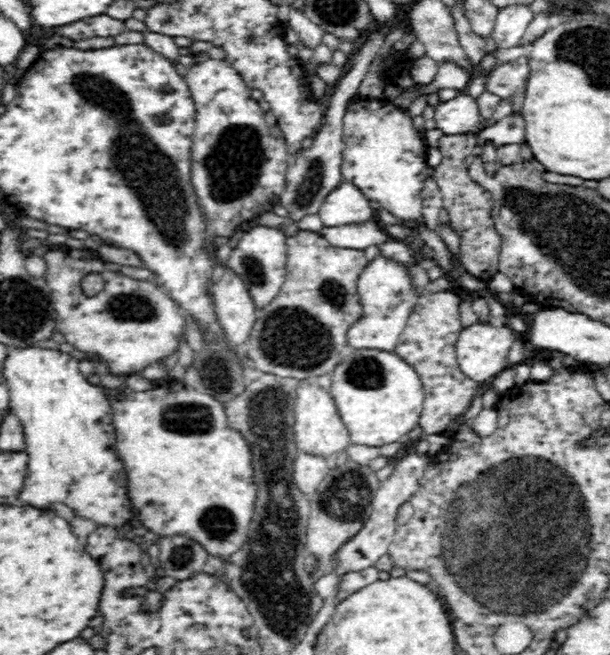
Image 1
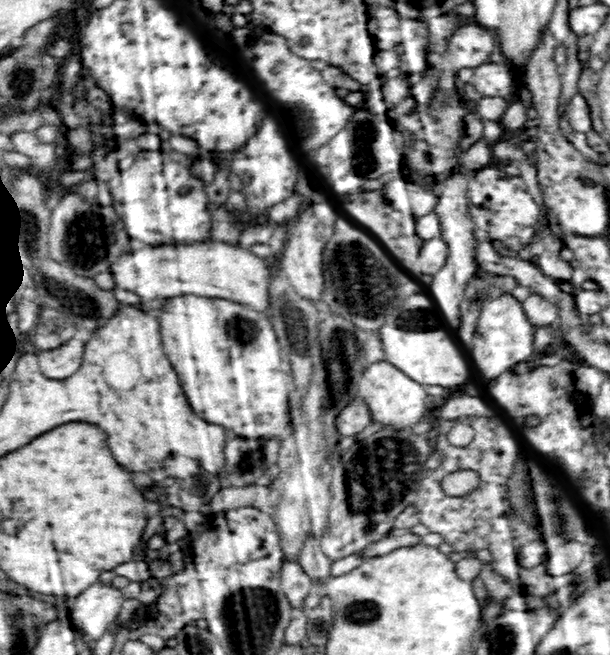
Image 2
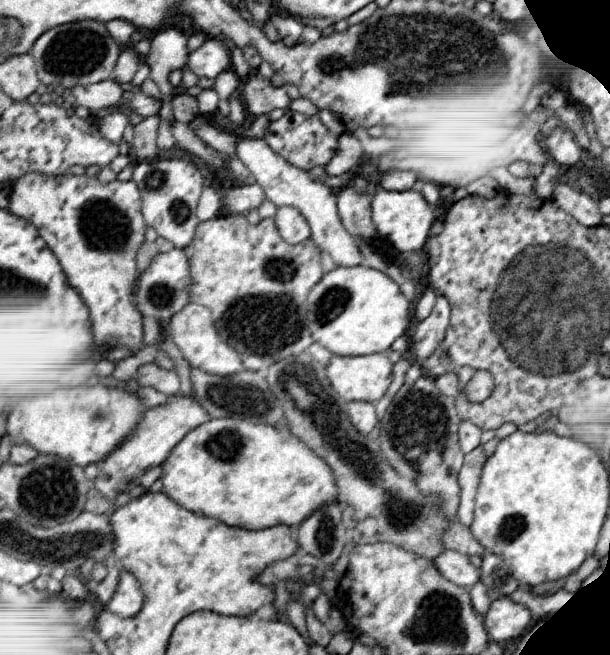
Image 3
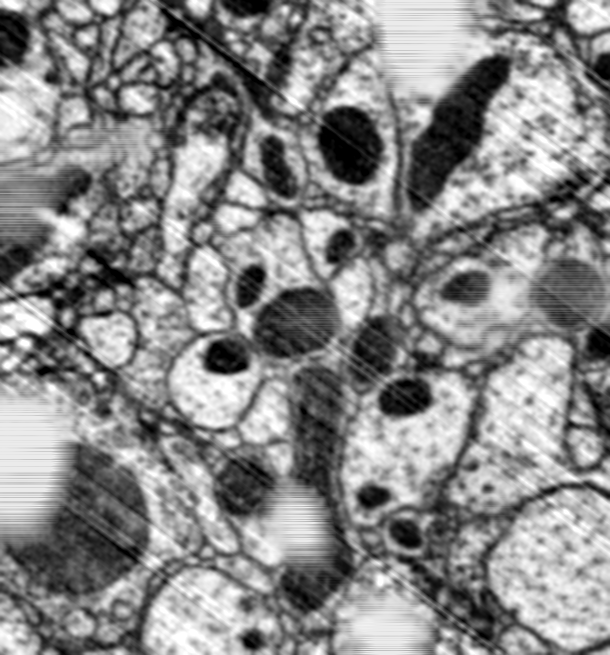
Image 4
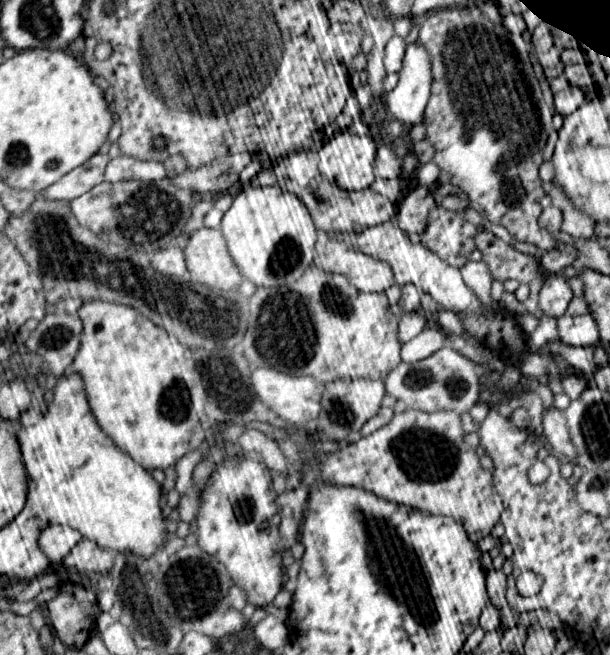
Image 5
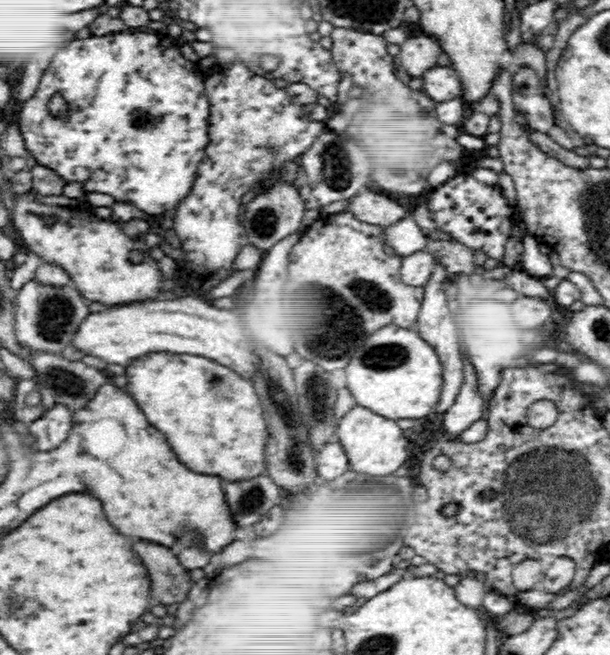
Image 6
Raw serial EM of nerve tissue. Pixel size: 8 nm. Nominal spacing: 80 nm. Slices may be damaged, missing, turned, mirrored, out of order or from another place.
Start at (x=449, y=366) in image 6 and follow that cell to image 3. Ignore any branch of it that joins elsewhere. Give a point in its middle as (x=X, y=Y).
(x=283, y=185)

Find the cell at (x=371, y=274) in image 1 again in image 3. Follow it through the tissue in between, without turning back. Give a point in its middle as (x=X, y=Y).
(x=292, y=227)

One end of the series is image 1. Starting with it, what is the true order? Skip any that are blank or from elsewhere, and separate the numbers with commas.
1, 4, 5, 3, 2, 6

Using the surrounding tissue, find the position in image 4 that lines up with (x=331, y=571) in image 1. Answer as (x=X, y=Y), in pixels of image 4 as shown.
(x=261, y=556)

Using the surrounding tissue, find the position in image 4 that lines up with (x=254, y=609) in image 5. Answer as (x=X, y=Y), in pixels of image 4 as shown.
(x=559, y=230)

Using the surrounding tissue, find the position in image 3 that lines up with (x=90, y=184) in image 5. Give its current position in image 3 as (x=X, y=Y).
(x=462, y=466)

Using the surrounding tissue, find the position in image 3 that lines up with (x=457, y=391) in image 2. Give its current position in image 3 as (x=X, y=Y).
(x=409, y=329)

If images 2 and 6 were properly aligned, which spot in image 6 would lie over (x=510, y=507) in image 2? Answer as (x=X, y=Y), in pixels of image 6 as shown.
(x=499, y=531)

